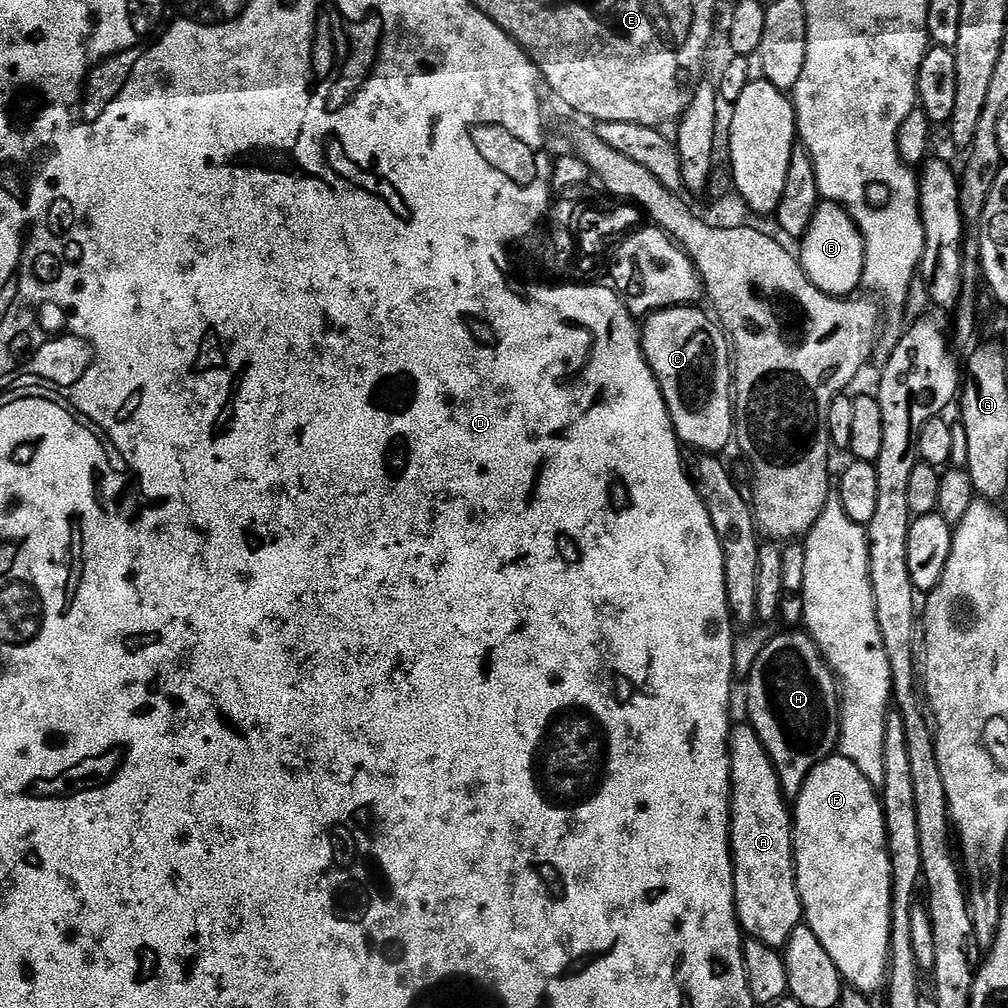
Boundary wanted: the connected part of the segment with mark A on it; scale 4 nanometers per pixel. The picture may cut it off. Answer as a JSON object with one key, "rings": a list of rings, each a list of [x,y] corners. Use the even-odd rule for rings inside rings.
{"rings":[[[737,723],[728,735],[732,767],[730,843],[736,895],[736,916],[745,937],[783,950],[790,934],[801,927],[804,907],[796,885],[796,854],[792,842],[794,816],[780,789],[774,762],[751,723]]]}

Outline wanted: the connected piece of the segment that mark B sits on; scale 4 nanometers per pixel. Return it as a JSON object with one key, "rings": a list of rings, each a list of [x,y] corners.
{"rings":[[[821,202],[816,205],[816,213],[808,231],[799,241],[798,259],[804,267],[808,281],[827,296],[848,298],[864,279],[864,240],[851,216],[839,204]]]}

